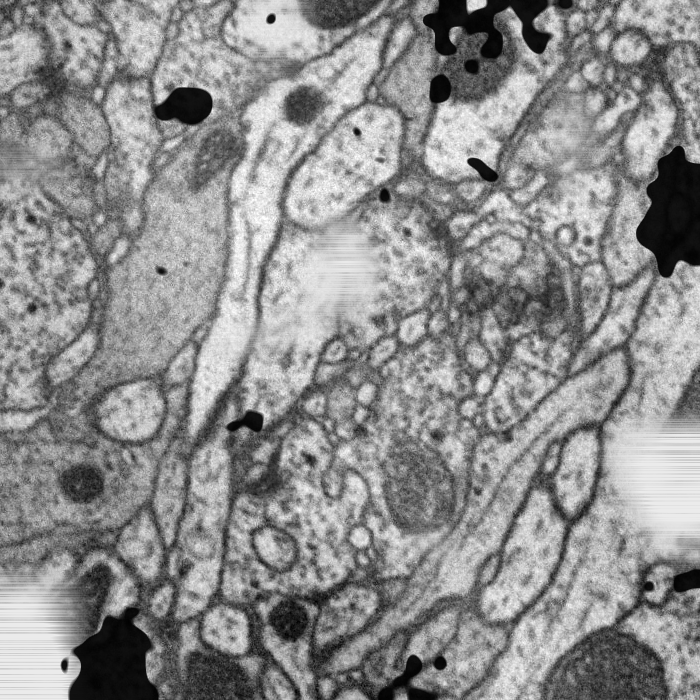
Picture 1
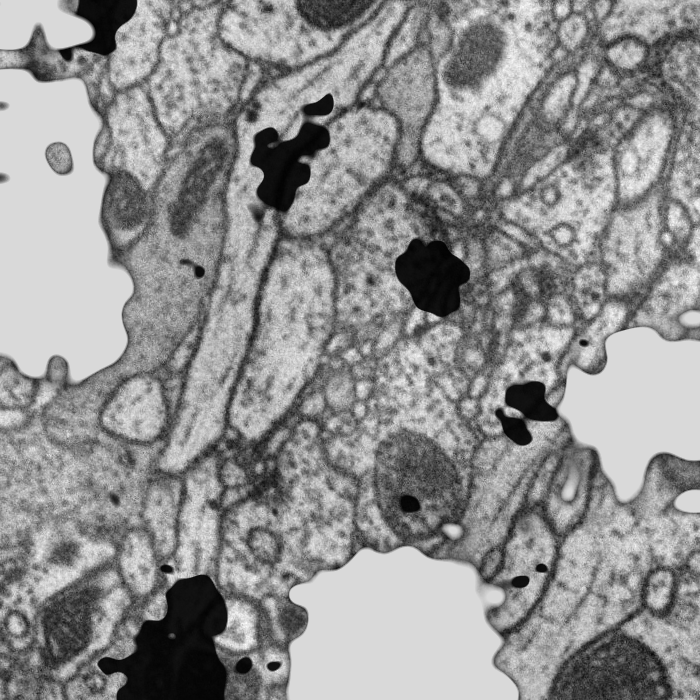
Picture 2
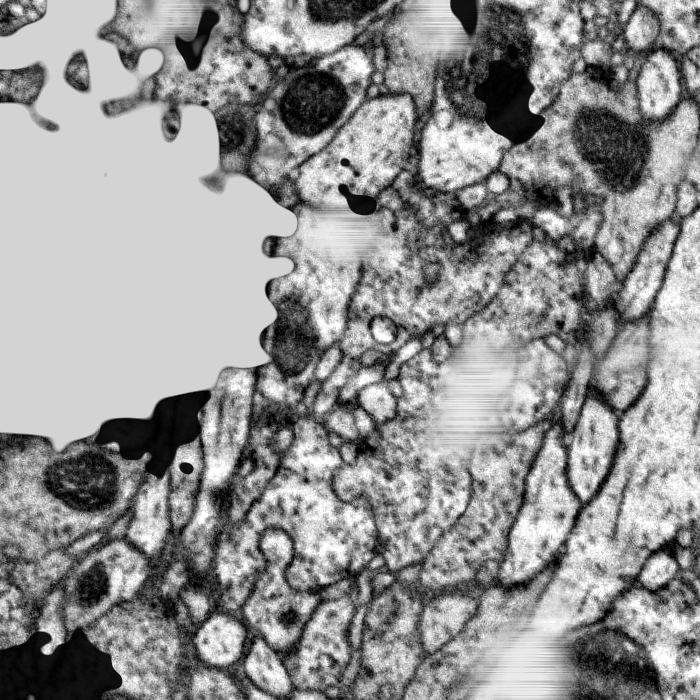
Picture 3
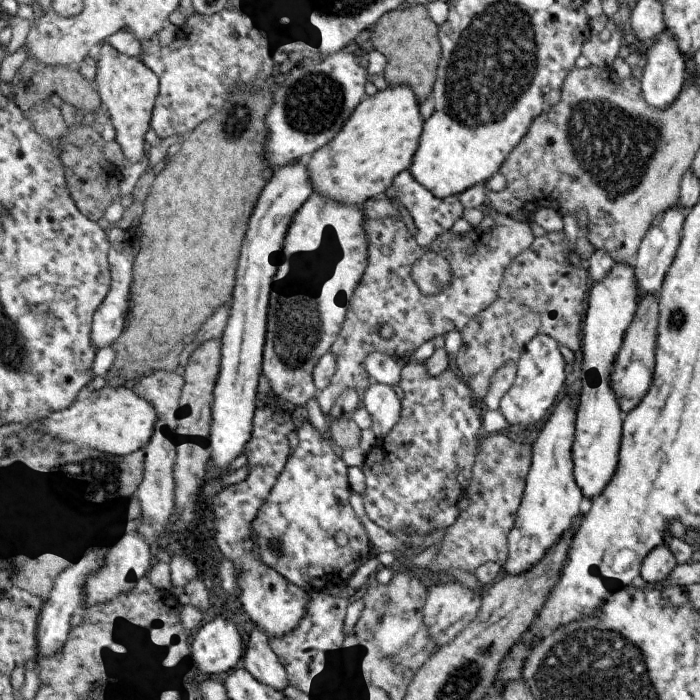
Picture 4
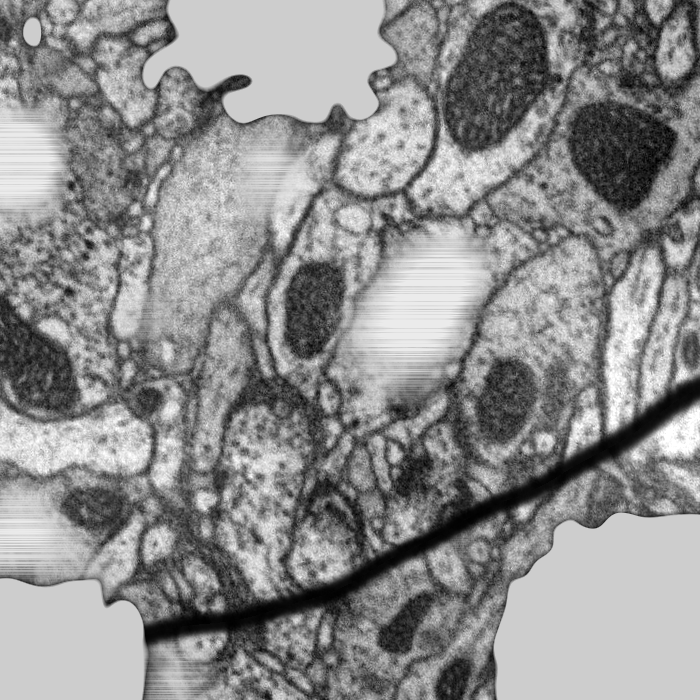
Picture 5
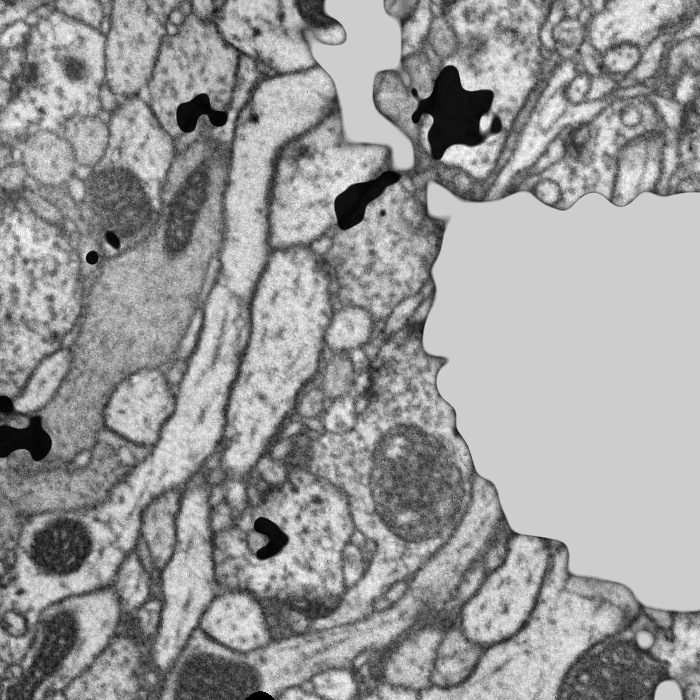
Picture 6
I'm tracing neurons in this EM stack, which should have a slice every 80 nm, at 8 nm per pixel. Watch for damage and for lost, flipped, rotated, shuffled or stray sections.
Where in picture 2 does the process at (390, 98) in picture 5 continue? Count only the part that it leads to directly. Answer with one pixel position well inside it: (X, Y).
(327, 181)

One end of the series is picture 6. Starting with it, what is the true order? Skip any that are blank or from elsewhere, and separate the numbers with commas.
6, 2, 1, 3, 4, 5

